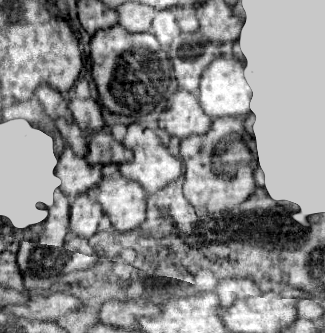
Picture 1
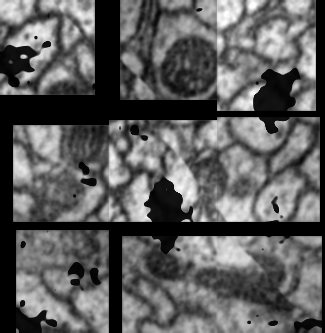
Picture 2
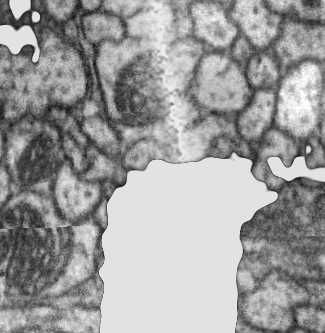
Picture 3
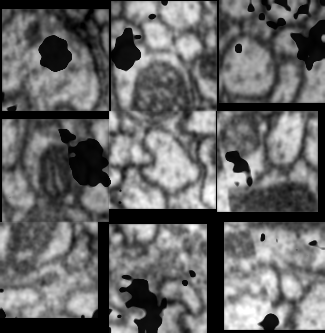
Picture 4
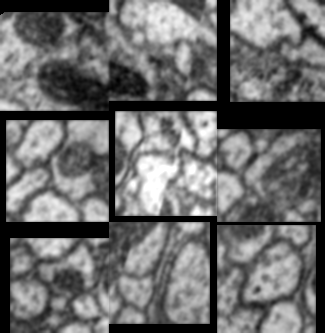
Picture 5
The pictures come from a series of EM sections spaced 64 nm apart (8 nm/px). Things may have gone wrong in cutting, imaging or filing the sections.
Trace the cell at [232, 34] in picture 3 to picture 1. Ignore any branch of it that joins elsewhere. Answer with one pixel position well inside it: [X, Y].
[218, 23]

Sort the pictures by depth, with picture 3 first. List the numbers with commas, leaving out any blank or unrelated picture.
3, 1, 4, 5, 2

